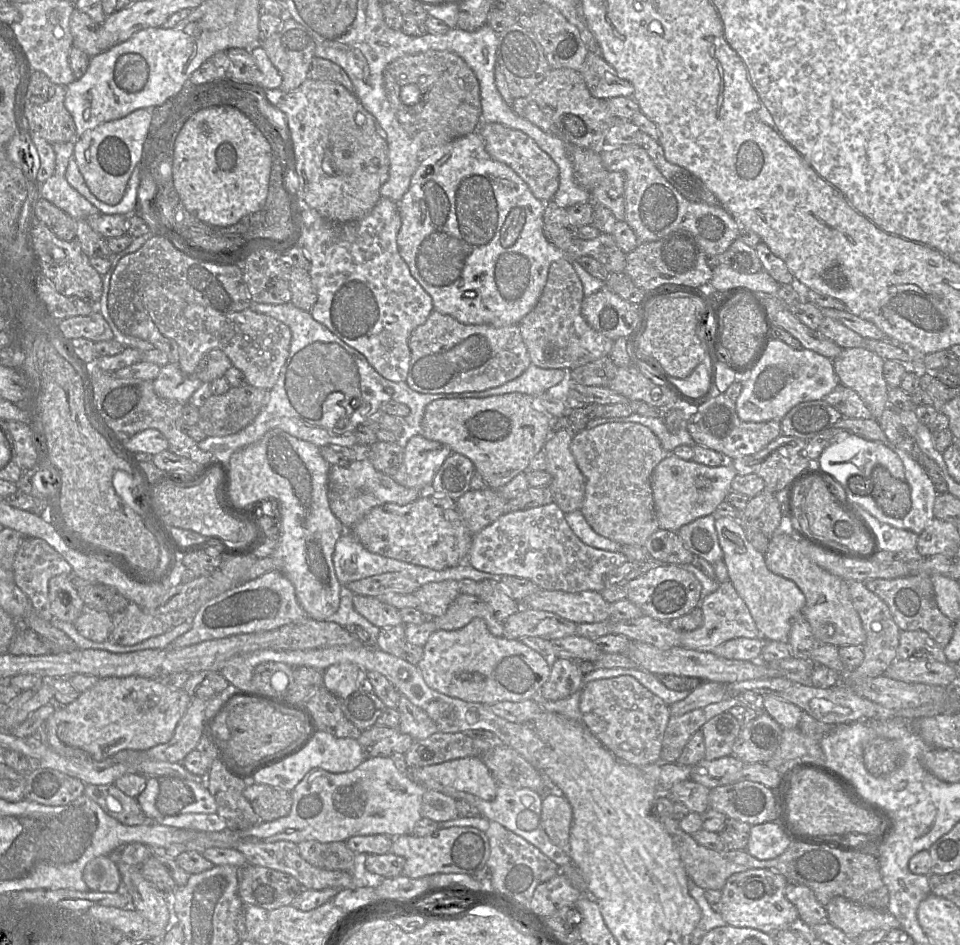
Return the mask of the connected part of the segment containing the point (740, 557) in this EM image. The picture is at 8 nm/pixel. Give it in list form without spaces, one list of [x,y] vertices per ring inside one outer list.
[[[730,517],[715,518],[715,529],[723,551],[728,578],[747,605],[761,633],[762,637],[759,639],[787,642],[792,619],[802,613],[806,604],[802,591],[793,581],[774,574],[767,568],[765,555],[748,541],[745,528],[739,520]]]

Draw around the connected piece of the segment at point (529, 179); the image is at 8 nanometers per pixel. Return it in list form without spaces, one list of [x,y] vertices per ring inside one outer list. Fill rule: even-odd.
[[[481,123],[477,132],[483,138],[488,154],[512,168],[524,180],[537,199],[545,203],[553,201],[559,186],[559,168],[531,137],[520,130],[500,123]]]

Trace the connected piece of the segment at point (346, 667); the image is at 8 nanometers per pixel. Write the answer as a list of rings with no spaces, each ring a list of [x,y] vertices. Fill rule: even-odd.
[[[352,663],[332,665],[323,673],[324,687],[344,699],[359,689],[359,681],[364,674],[366,673]]]

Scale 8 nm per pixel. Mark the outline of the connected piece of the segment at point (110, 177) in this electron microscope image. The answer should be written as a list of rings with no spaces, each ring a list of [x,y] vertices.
[[[154,108],[137,109],[124,118],[106,122],[76,138],[73,156],[91,193],[108,205],[118,204],[140,161]]]

